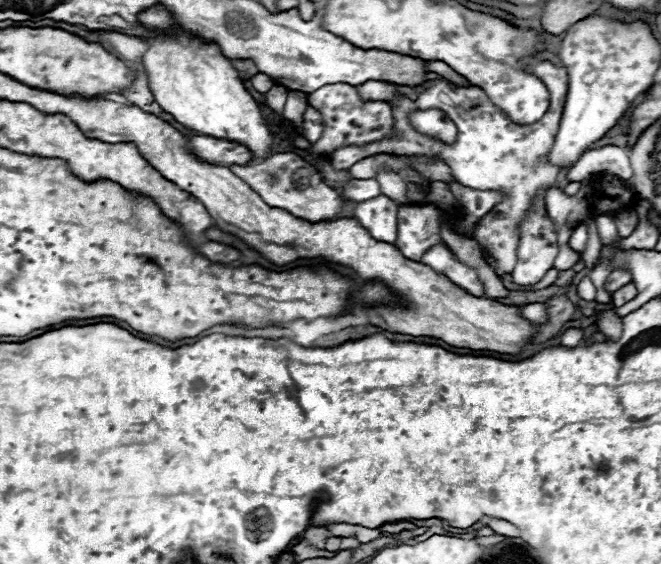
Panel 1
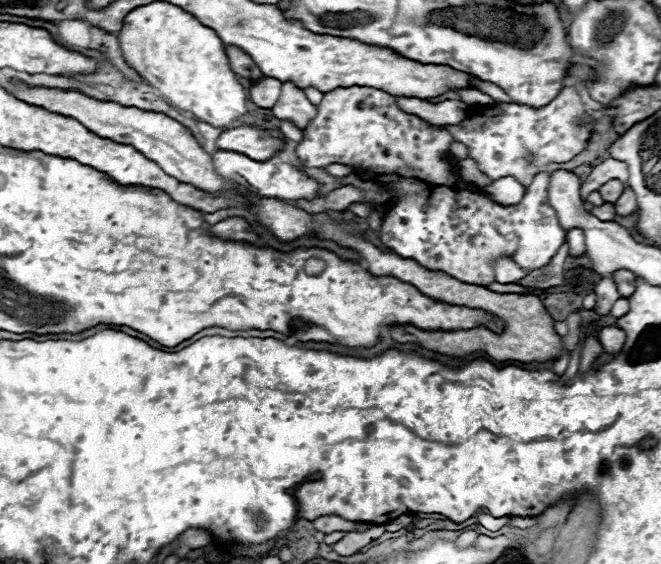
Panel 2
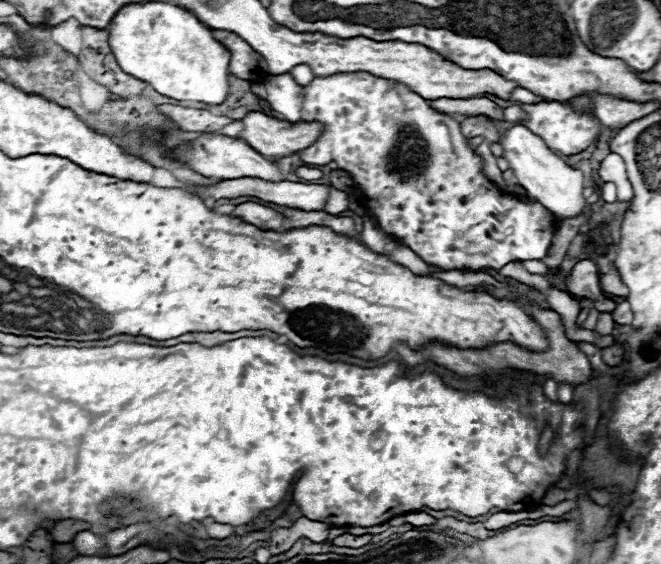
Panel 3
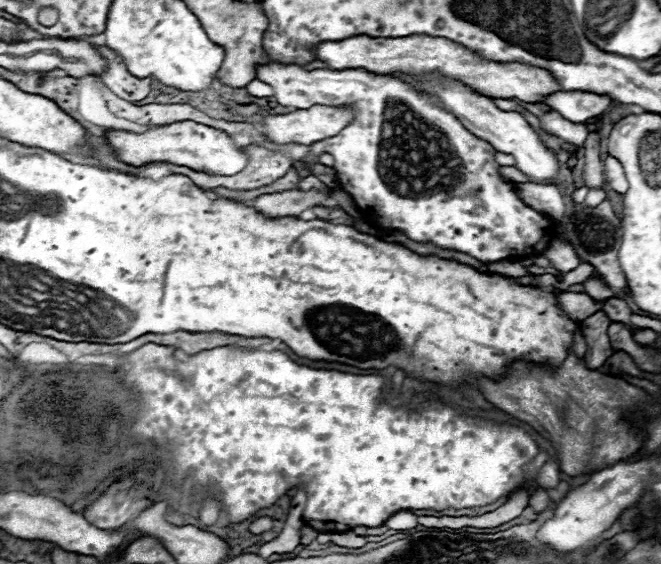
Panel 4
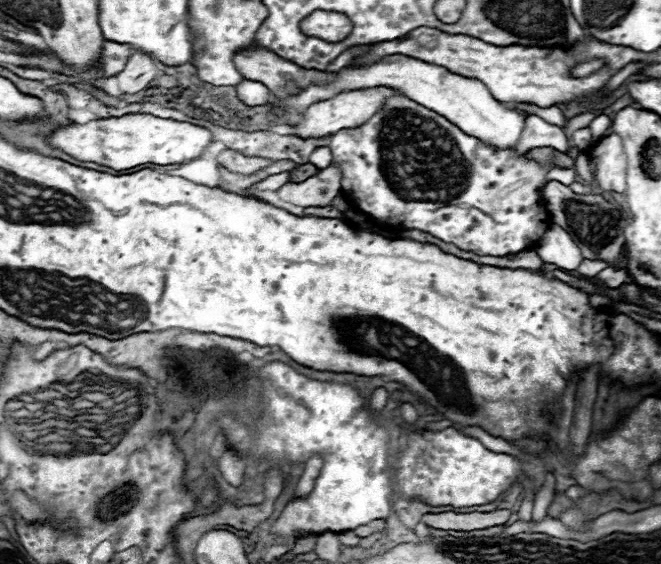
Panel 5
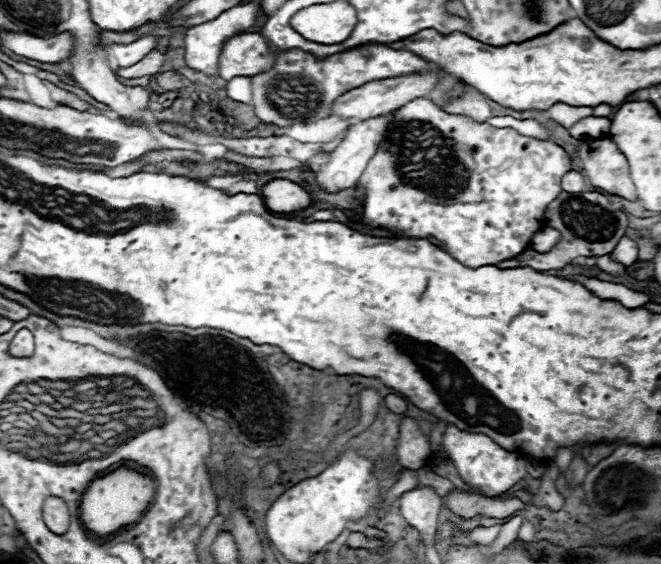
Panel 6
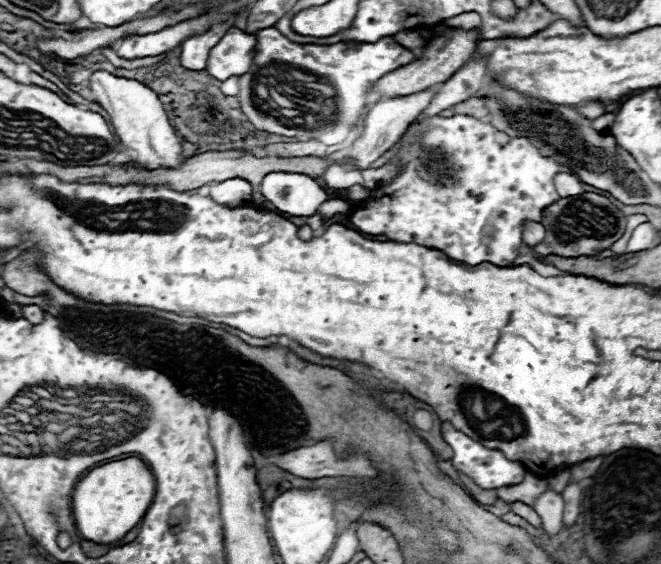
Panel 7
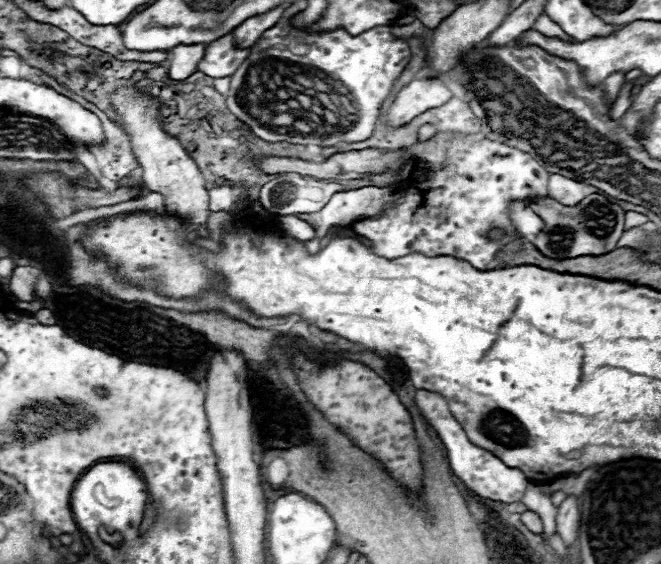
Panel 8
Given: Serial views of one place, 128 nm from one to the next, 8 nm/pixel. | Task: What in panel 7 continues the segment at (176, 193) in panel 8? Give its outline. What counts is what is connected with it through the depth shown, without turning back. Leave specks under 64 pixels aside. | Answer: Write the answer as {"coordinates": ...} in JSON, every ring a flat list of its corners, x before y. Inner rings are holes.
{"coordinates":[[94,70,90,74,90,90,96,102,110,114,116,136,128,150,132,150,138,164,144,164,146,168,158,168,158,166,174,168,182,162,180,142,154,90,150,90,142,82,112,76,110,72,104,72,104,70]]}

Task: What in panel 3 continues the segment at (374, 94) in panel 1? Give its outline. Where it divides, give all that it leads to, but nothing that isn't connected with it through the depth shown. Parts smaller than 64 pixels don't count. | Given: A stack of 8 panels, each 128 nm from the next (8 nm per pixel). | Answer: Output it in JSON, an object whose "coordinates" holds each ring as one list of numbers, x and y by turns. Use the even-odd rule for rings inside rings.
{"coordinates":[[438,98,430,104,436,108,436,112,456,118,488,116,492,120,502,120,502,108,488,98]]}

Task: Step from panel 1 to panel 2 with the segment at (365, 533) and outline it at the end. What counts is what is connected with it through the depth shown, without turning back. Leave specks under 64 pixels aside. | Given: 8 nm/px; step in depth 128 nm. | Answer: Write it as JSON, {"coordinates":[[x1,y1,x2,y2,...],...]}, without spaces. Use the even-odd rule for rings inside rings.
{"coordinates":[[320,516,314,520,314,528,324,532,324,534,330,534,330,532,364,532,360,528,360,524,342,520,340,516]]}

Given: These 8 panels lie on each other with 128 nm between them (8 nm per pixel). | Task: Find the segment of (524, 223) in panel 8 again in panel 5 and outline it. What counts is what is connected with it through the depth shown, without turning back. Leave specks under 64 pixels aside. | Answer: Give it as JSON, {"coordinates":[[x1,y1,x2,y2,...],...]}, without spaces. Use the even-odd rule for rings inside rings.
{"coordinates":[[552,224,550,230,538,240,536,254,546,264,556,264,560,270,568,270,568,272,576,270,578,264,584,260,580,248,572,242,570,234,556,224]]}

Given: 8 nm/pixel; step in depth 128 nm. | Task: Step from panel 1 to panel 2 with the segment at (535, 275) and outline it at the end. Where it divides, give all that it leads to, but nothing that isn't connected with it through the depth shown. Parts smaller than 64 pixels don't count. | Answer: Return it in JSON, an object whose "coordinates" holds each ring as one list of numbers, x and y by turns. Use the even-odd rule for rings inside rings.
{"coordinates":[[348,86,324,94,322,102,318,104,316,118,304,130,304,140,296,146,296,154,308,168,326,168,330,164,354,166,394,190,398,194,398,202,384,216,380,242,402,258,412,258,432,270,444,270,450,276,476,286,488,286,494,282,492,260,502,254,514,258,522,270,534,272,544,268,566,238,566,230,560,226,556,210,548,204,548,172,540,172,534,178,518,206,502,206,460,180,448,160,448,148,452,142,454,138,448,134,448,130,432,130,418,116,402,112,388,92,378,88]]}

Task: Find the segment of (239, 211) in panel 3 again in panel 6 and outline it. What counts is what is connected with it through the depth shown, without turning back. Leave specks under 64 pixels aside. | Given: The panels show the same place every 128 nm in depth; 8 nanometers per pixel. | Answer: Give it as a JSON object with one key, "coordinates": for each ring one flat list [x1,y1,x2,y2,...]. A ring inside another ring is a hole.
{"coordinates":[[378,116,378,118,370,118,370,120,364,120,364,122,356,122,348,128,344,140,338,144,336,150,332,150,330,154,330,162,324,164,318,172,316,172,316,186,322,188,324,192,330,192,330,194,336,194,340,190,346,190,346,188,352,188,356,184,356,180,360,178,362,170,366,168,368,160,374,156,376,148,378,148,378,142,384,140,384,134,386,134,386,126,388,126,388,118,386,116]]}

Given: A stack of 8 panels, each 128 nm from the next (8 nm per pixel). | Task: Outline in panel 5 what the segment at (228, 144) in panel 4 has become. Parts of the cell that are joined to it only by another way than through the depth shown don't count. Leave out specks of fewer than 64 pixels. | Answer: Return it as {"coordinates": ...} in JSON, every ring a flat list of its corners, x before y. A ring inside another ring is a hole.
{"coordinates":[[128,114,122,118,94,120,88,124,60,126,48,136,48,142,78,160,96,162,102,166,110,166,114,170,130,170,148,162,166,166,194,160,214,140,210,130,190,122,166,120,150,114]]}

